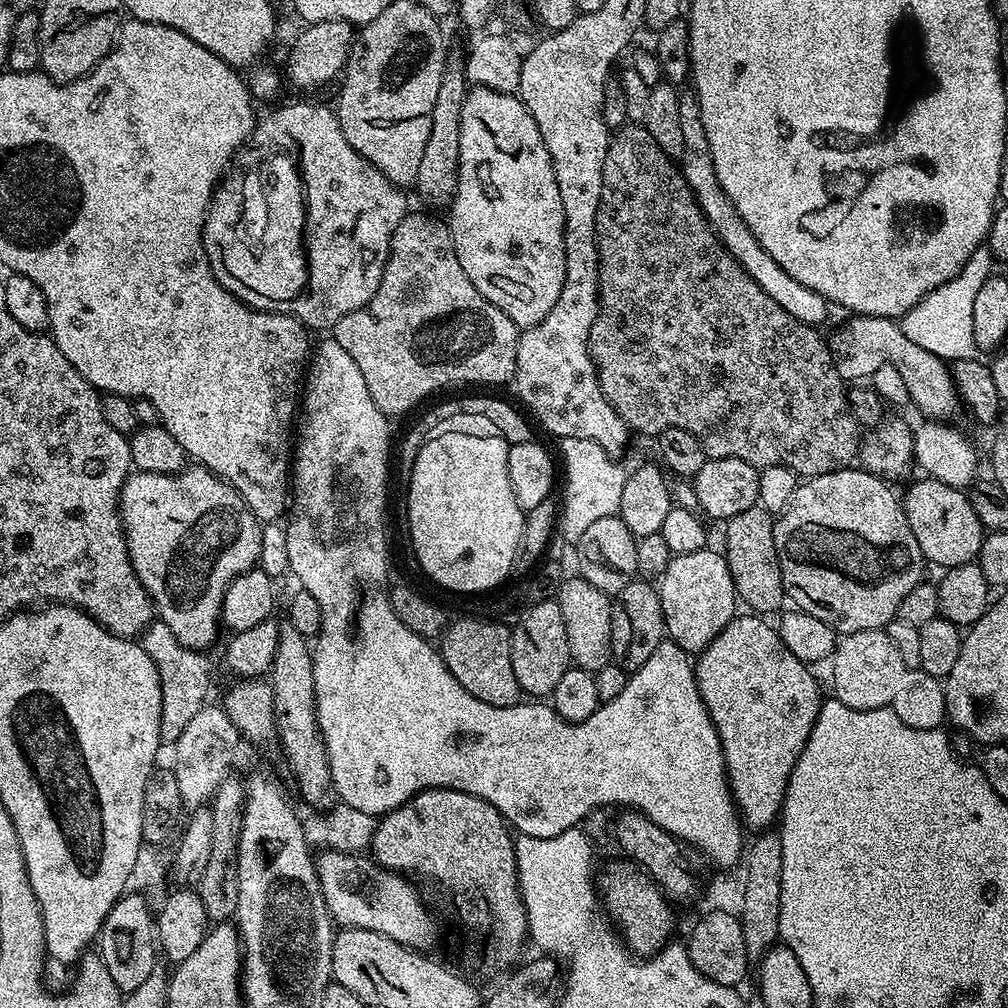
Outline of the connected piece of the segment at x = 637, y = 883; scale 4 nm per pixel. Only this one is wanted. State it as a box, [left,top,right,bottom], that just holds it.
[598,863,673,958]

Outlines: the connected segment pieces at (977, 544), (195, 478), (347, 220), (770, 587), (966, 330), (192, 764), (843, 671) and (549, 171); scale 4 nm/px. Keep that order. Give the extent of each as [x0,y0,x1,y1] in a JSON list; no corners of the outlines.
[[902,478,986,570],[120,466,263,650],[262,104,410,330],[722,506,786,614],[902,246,994,360],[172,704,240,798],[830,629,946,729],[446,86,566,328]]

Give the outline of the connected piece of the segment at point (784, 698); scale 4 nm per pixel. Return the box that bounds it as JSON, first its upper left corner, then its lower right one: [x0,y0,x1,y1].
[694,614,822,830]

